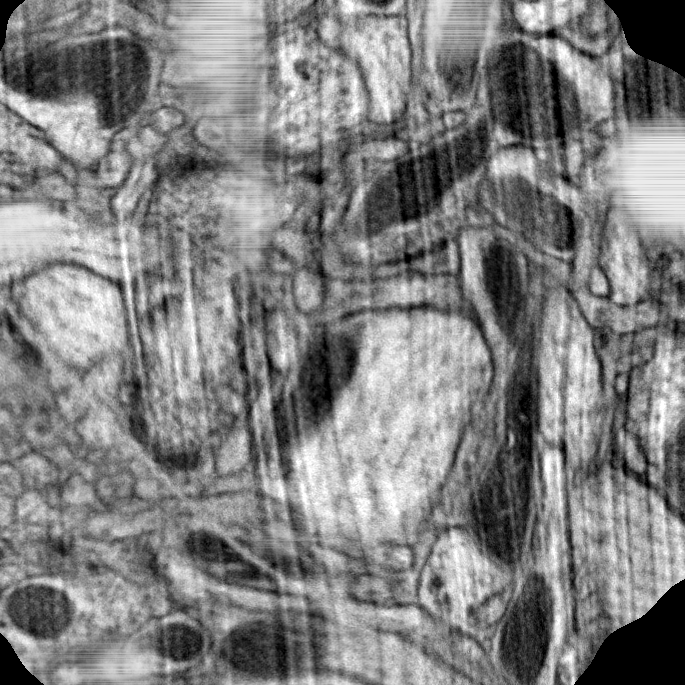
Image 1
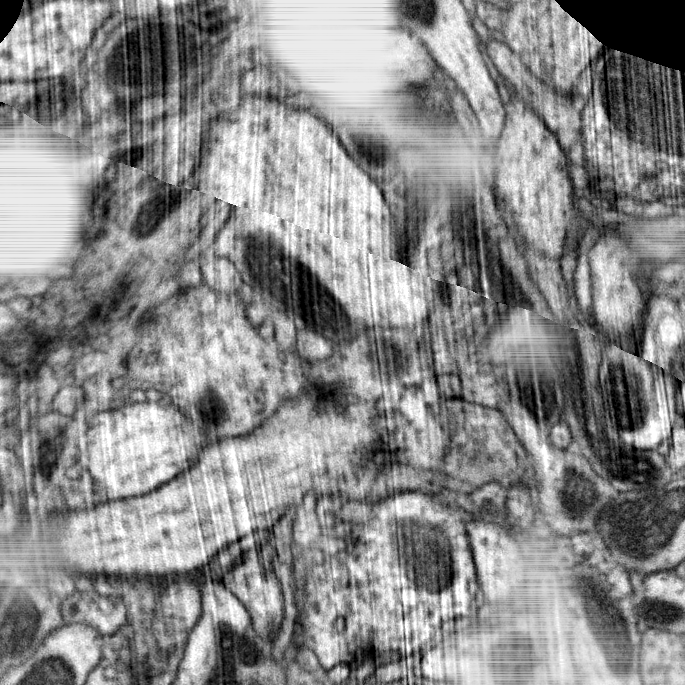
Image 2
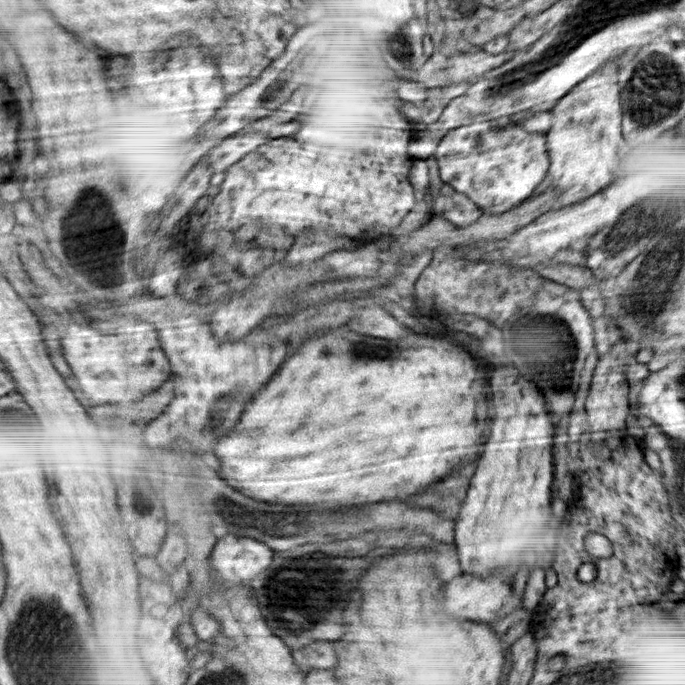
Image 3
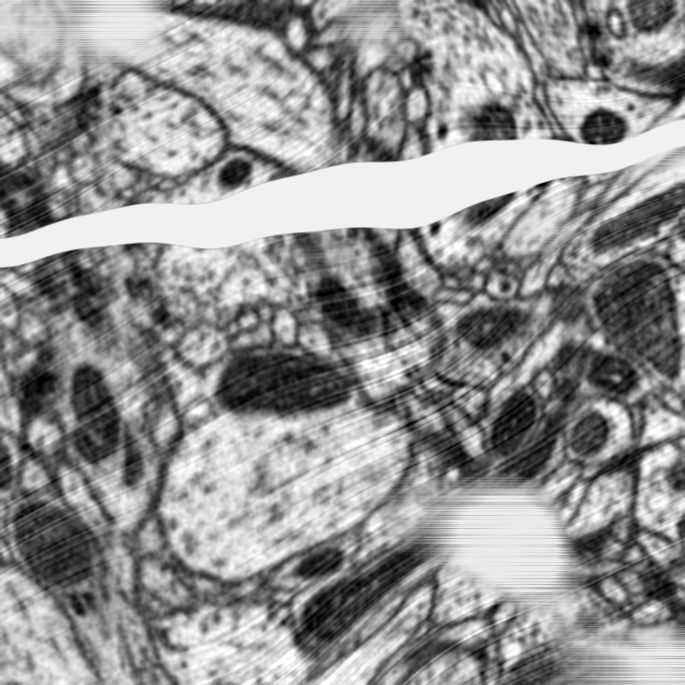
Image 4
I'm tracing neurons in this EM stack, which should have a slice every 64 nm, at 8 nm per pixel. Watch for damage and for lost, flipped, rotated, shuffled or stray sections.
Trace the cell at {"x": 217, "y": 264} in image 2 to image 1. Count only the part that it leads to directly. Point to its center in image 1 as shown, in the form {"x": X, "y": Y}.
{"x": 235, "y": 450}

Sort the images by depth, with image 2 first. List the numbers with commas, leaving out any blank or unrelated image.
2, 4, 1, 3

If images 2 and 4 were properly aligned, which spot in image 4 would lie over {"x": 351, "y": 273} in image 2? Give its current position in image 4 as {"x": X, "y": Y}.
{"x": 325, "y": 445}

